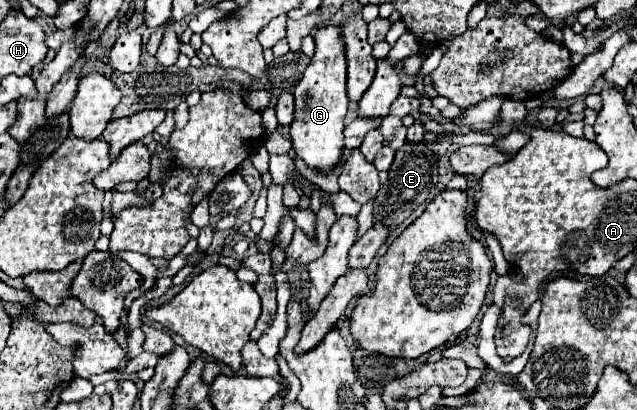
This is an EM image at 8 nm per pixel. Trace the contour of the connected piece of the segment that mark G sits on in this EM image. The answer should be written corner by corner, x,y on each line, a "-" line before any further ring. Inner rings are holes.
320,27
314,35
316,55
306,67
304,77
294,89
294,121
290,123
290,137
296,155
318,173
330,173
340,165
344,151
344,115
348,109
346,95
346,57
338,27

